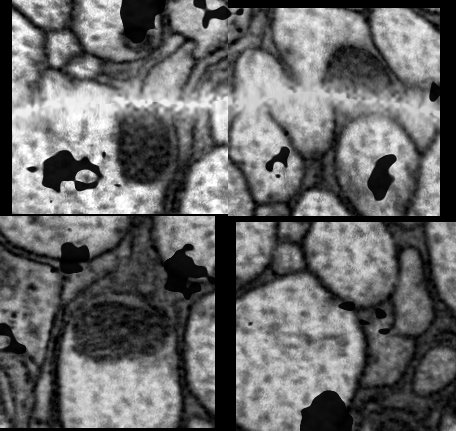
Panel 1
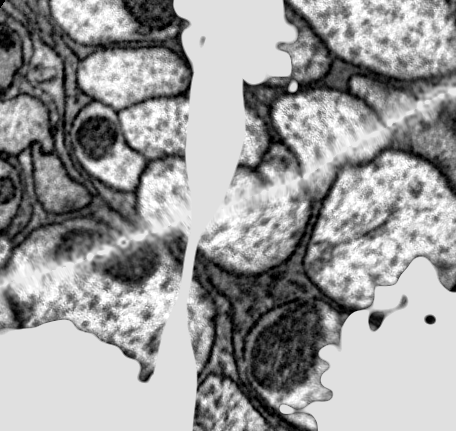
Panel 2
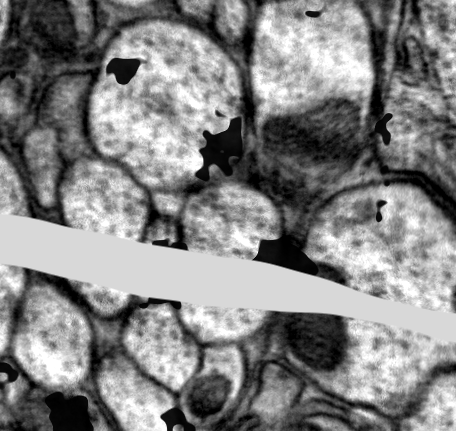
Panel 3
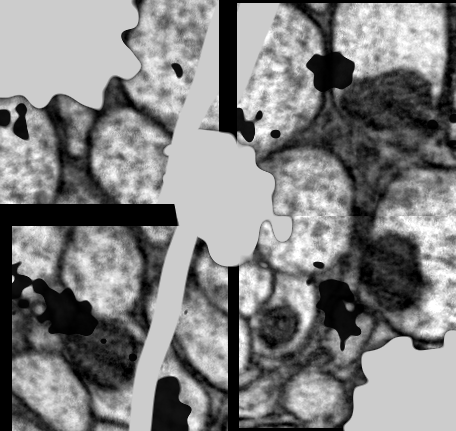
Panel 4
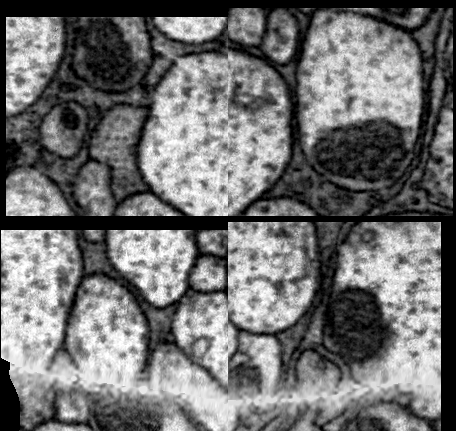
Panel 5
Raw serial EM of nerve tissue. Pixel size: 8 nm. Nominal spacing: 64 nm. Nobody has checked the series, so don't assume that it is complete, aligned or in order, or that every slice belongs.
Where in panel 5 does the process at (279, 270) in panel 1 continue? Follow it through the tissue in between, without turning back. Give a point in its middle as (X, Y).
(211, 240)

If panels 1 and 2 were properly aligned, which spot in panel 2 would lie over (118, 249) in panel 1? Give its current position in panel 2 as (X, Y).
(220, 306)

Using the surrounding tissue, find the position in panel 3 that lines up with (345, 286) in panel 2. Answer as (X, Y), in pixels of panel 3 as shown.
(228, 113)

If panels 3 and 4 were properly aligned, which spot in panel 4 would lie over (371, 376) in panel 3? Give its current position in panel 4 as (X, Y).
(443, 311)

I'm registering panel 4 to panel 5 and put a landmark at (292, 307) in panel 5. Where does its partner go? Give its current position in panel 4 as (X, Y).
(330, 254)

